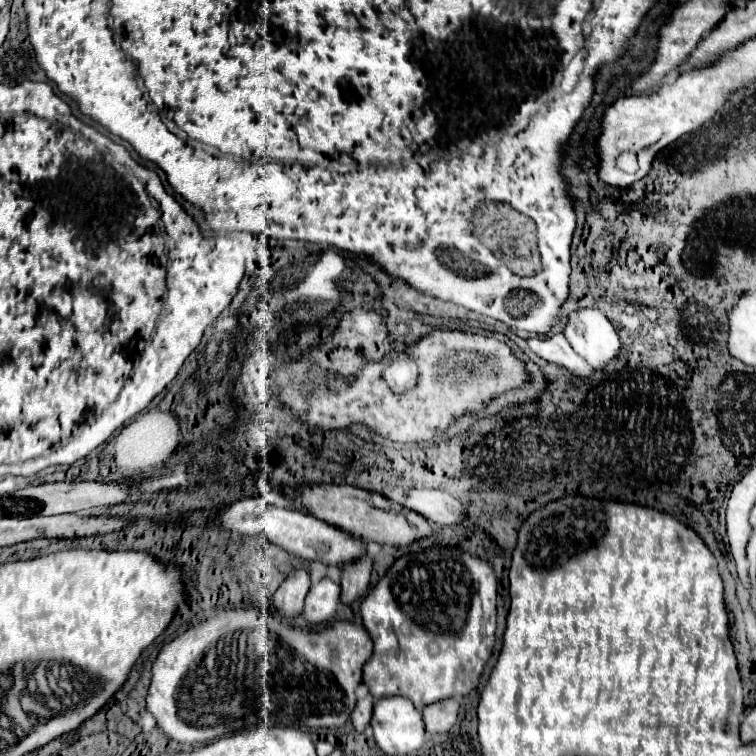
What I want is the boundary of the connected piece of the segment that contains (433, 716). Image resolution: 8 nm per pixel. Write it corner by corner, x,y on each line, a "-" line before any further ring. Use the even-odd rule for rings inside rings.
446,698
446,700
440,700
440,702
434,702
434,704
426,706
422,710
426,730
430,734
432,732
434,734
448,732
458,720
458,710
460,710
460,702
454,700
454,698

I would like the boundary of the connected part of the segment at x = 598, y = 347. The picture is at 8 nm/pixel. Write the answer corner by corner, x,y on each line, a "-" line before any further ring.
596,304
570,312
564,336
592,368
600,368
610,362
622,346
614,326

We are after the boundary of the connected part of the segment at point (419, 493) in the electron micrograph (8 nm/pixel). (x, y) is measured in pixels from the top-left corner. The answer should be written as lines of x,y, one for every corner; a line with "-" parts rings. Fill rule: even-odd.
410,490
406,506
438,526
454,526
468,518
466,504
440,490

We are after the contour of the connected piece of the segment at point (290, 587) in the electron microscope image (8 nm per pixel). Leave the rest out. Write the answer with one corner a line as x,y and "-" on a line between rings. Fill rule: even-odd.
294,570
274,594
274,608
292,620
302,614
304,598
310,590
310,574
306,570

